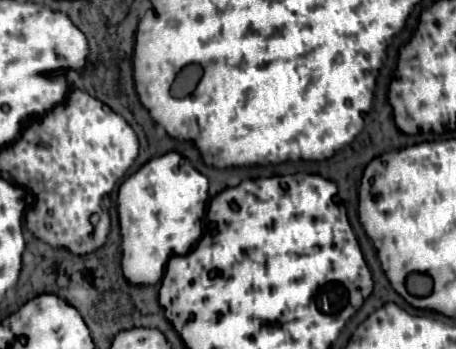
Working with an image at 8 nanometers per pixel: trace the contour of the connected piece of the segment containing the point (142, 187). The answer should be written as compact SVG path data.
M165 153L147 161L137 173L127 177L117 195L117 213L121 229L121 271L133 285L155 285L163 277L163 269L173 255L189 253L199 241L203 231L203 217L207 207L209 181L205 175L193 169L193 165L179 153Z

